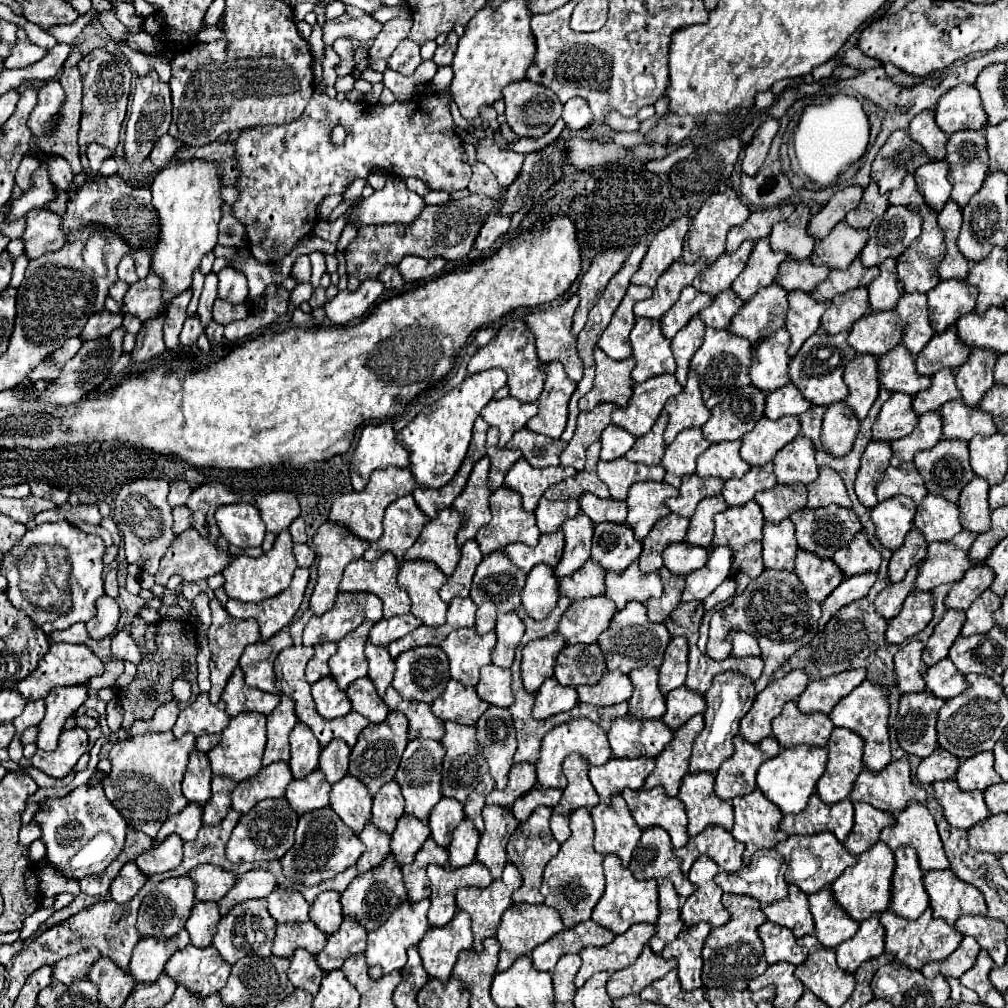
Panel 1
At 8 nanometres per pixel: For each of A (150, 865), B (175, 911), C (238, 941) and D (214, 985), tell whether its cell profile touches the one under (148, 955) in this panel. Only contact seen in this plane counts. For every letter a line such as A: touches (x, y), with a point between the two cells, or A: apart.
A: apart
B: touches (164, 937)
C: apart
D: touches (173, 954)

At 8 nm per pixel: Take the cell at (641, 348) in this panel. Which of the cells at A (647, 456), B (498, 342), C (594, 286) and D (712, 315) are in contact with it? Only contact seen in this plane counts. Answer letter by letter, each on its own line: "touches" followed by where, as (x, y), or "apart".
A: apart
B: apart
C: apart
D: apart

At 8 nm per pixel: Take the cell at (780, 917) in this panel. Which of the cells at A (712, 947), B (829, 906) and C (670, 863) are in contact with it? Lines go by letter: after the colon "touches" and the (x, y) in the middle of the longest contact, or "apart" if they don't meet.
A: touches (764, 913)
B: touches (811, 914)
C: apart

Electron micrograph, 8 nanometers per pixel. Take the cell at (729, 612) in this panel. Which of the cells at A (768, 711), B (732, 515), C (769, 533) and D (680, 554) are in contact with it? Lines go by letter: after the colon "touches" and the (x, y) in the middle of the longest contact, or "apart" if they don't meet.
A: touches (765, 686)
B: touches (750, 581)
C: touches (779, 569)
D: apart

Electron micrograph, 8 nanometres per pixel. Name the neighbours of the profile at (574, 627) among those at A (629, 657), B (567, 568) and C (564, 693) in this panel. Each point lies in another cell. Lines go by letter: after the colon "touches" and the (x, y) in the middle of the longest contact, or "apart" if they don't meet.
A: touches (606, 628)
B: apart
C: apart

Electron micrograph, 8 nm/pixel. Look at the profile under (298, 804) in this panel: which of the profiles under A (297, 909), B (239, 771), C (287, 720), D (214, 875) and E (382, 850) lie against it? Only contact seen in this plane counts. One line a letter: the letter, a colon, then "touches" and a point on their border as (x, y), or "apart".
A: apart
B: apart
C: apart
D: apart
E: apart

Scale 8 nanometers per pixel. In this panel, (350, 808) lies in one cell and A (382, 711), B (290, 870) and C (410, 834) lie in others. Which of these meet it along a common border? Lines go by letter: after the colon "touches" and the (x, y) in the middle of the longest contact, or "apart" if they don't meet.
A: apart
B: touches (342, 820)
C: apart

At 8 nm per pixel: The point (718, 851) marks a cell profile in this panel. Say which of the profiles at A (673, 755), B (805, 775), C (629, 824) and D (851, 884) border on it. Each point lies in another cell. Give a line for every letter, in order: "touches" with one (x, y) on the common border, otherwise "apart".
A: apart
B: apart
C: apart
D: apart

